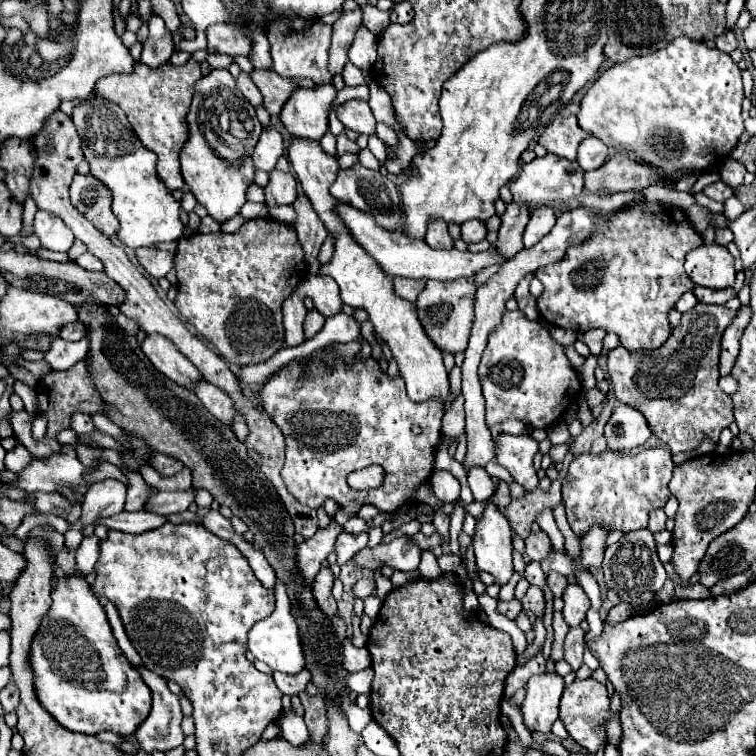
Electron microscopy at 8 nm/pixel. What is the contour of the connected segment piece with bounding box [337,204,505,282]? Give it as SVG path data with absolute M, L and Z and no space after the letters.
M337 206L345 226L351 230L353 238L381 264L381 268L389 274L389 276L403 276L403 278L425 278L425 280L441 280L441 282L451 282L463 276L471 276L475 272L479 272L481 268L493 266L493 264L503 264L505 260L499 258L499 254L495 254L495 250L487 250L487 252L479 252L479 254L471 254L469 250L459 252L459 250L435 250L431 246L425 244L425 240L419 238L409 238L403 232L389 232L383 230L381 226L375 226L375 220L369 214L363 214L355 208Z

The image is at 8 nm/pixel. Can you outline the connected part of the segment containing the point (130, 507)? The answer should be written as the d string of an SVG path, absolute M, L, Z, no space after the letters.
M127 472L127 478L129 478L129 490L127 490L127 502L125 502L125 510L127 512L139 512L147 498L149 498L149 486L147 482L141 478L141 474L135 474L135 472Z

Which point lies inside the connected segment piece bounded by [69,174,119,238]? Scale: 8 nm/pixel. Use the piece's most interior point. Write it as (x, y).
(90, 196)

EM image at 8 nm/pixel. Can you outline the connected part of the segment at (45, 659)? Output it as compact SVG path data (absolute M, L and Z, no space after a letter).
M79 572L75 576L59 578L53 586L51 598L53 598L53 604L51 604L49 612L43 616L41 626L33 636L33 644L31 644L31 652L29 652L29 664L39 666L39 670L31 670L31 672L33 672L35 694L41 702L41 706L61 726L65 726L71 732L97 734L97 732L109 730L109 732L121 734L121 736L133 734L151 710L151 690L139 678L137 670L127 662L125 654L119 650L119 646L111 634L109 620L105 616L105 608L101 606L99 598L93 594L85 576Z

